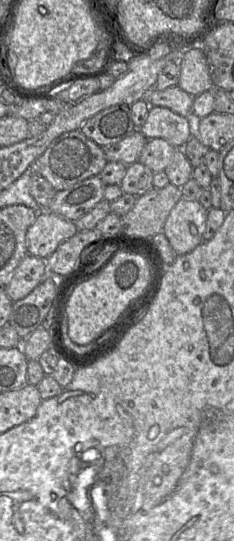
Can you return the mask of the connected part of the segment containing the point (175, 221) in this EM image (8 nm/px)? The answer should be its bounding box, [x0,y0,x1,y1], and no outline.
[163,198,208,256]

